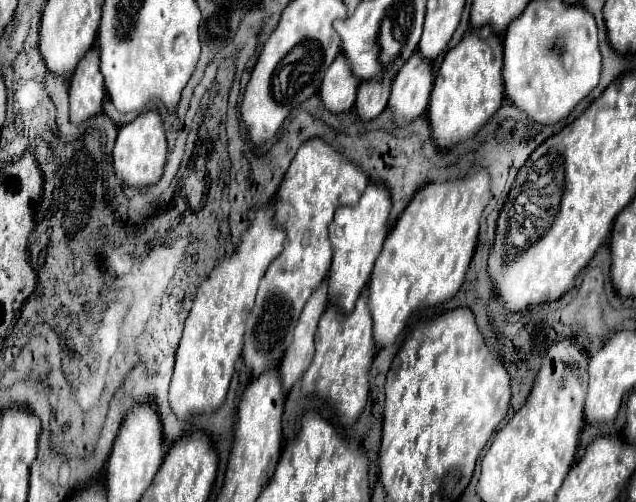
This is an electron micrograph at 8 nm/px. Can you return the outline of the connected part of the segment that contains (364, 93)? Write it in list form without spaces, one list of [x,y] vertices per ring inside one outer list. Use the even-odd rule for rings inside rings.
[[[364,80],[358,86],[356,112],[362,120],[374,120],[388,104],[390,80]]]

